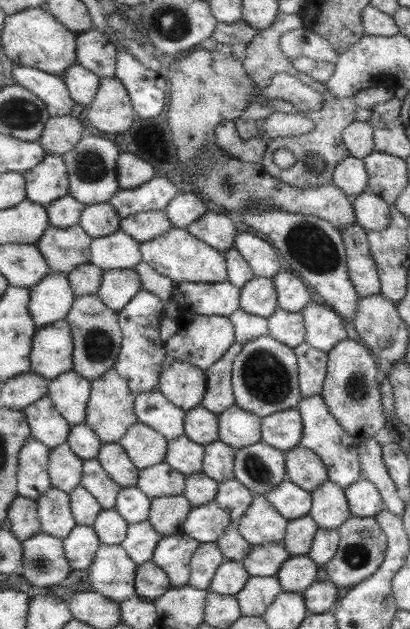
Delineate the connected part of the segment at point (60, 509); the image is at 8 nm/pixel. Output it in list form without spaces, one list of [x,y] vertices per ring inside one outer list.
[[[52,486],[37,502],[43,533],[64,539],[78,525],[67,491]]]

